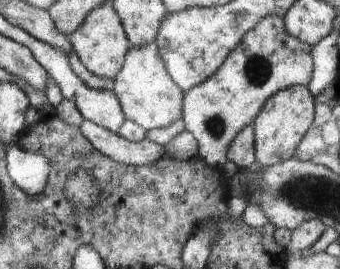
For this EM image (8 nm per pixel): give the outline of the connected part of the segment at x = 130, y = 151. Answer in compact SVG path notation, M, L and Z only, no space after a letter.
M84 119L80 128L101 153L130 166L151 165L166 156L166 149L154 141L132 142L91 120Z

